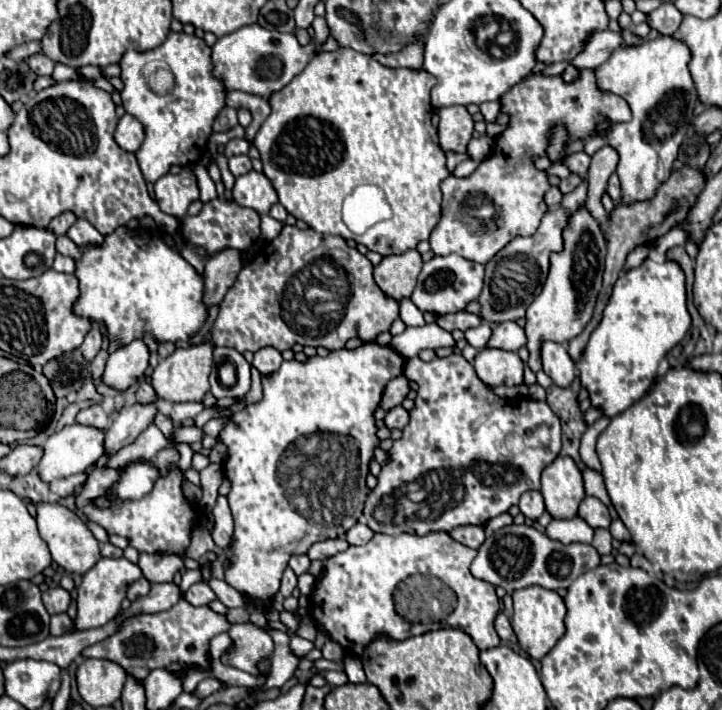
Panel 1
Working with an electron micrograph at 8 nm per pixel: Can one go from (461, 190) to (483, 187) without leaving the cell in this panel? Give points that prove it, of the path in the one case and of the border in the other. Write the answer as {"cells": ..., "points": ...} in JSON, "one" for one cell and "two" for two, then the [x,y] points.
{"cells":"one","points":[[472,186]]}

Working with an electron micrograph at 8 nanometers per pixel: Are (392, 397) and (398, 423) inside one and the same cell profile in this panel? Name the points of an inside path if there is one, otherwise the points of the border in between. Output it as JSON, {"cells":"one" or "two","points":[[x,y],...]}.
{"cells":"two","points":[[386,412],[401,405]]}

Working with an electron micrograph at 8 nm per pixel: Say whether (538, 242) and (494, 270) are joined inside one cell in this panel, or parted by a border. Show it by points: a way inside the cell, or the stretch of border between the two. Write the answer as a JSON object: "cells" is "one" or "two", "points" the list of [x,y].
{"cells":"one","points":[[525,257]]}

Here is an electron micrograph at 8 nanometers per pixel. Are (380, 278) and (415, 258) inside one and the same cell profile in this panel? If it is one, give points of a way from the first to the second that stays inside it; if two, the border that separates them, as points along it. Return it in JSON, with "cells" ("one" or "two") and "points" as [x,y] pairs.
{"cells":"one","points":[[393,261]]}

